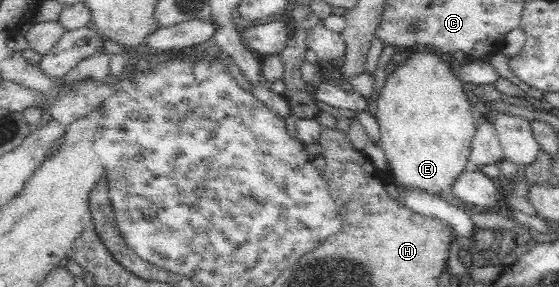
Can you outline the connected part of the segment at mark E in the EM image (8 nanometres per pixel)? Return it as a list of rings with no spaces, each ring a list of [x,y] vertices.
[[[411,49],[405,64],[397,66],[378,92],[372,114],[379,124],[379,143],[385,153],[388,178],[402,190],[423,190],[426,194],[443,195],[450,192],[460,174],[468,170],[470,148],[476,130],[472,104],[463,93],[463,81],[453,73],[441,54],[427,49]]]

